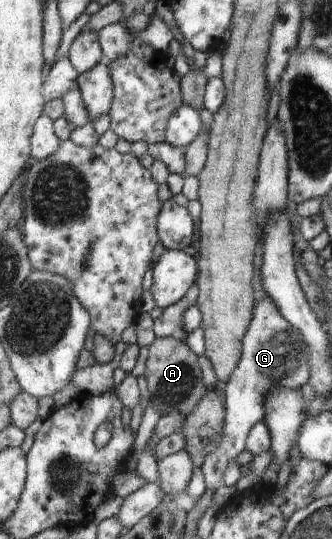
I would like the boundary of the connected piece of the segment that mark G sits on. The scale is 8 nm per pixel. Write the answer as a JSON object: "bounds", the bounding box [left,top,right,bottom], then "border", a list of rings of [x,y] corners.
{"bounds":[199,295,310,491],"border":[[[269,295],[258,302],[257,312],[244,338],[241,362],[225,384],[219,386],[224,397],[224,436],[220,446],[205,457],[199,466],[205,488],[216,491],[223,485],[222,476],[230,462],[245,450],[247,436],[257,422],[264,420],[264,402],[272,388],[298,390],[310,380],[310,352],[300,330],[286,322]]]}

